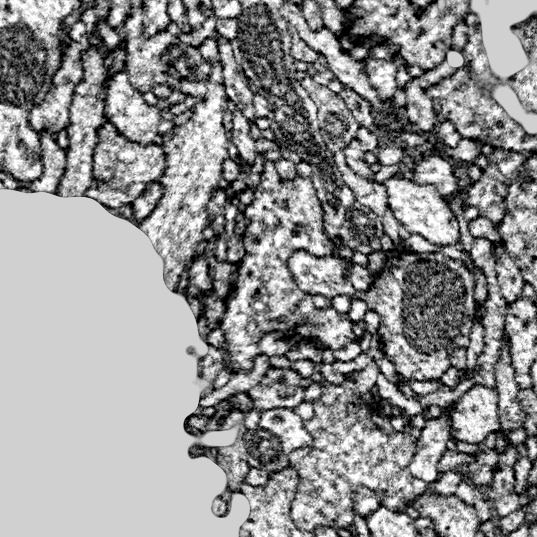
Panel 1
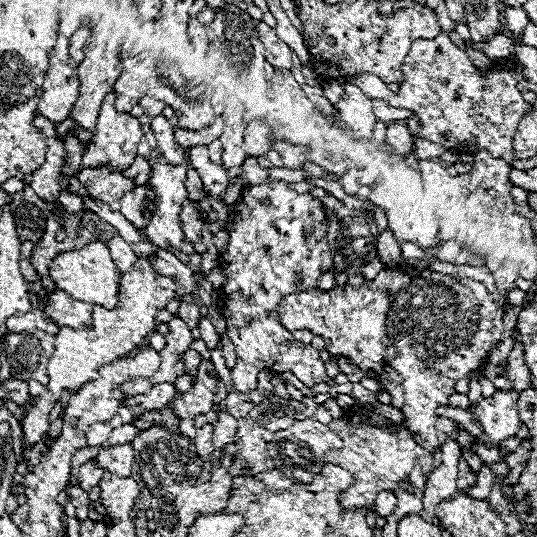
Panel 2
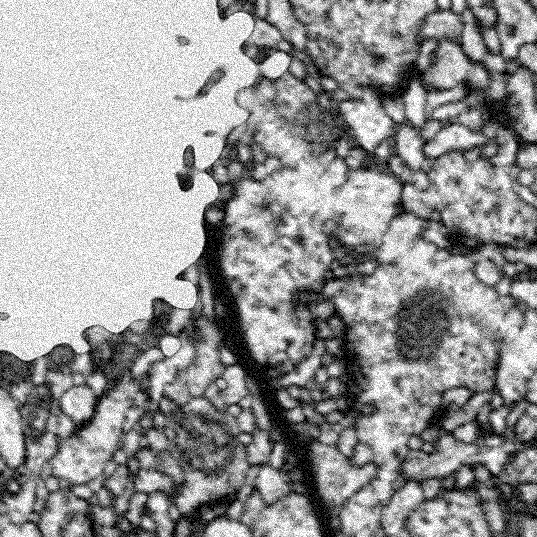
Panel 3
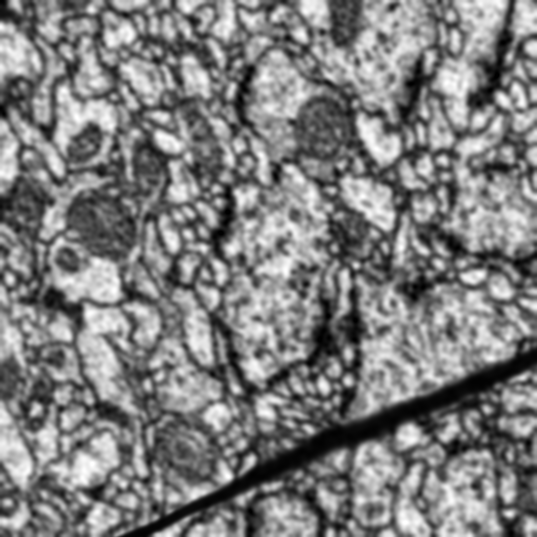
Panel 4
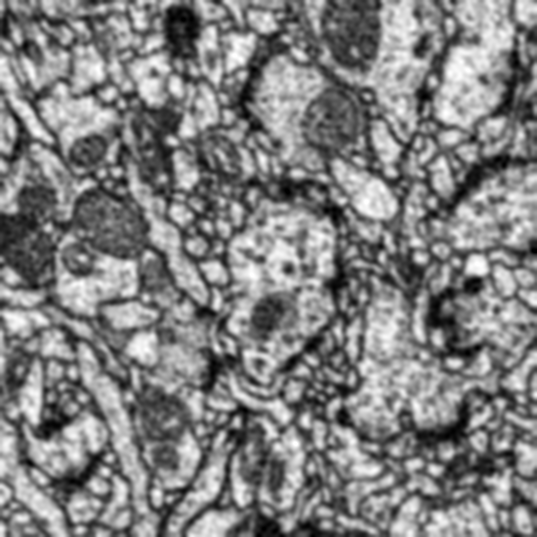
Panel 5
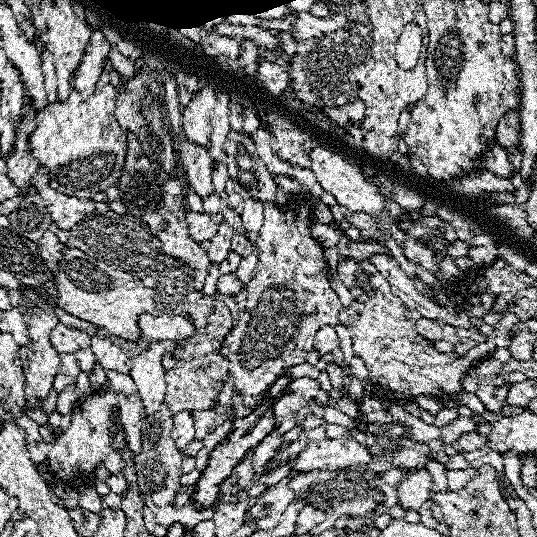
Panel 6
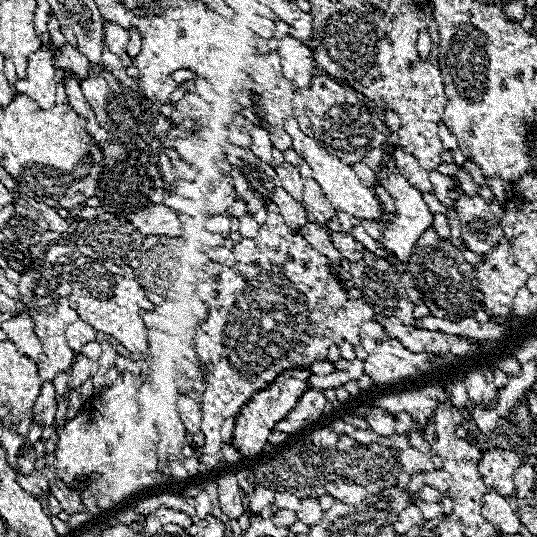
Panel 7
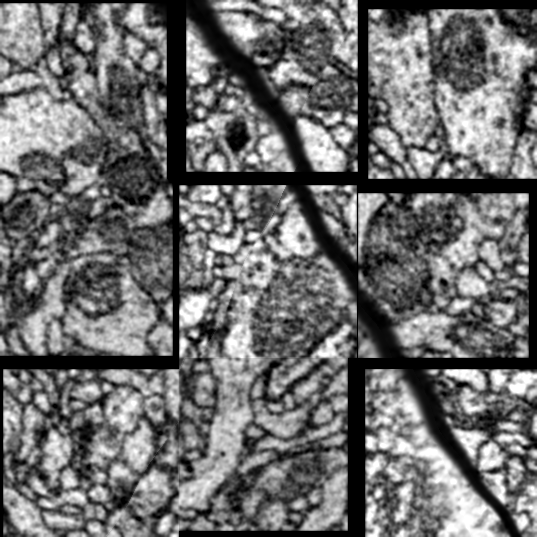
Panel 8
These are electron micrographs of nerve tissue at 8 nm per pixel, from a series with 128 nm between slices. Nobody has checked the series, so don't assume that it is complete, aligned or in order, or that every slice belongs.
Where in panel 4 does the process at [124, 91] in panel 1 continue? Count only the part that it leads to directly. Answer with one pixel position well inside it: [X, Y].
[85, 131]

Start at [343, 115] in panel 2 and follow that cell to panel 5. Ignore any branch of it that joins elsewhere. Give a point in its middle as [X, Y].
[386, 147]

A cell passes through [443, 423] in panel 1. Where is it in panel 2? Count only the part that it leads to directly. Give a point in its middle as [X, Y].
[443, 484]

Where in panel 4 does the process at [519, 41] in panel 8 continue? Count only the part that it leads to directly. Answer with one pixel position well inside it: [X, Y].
[483, 9]

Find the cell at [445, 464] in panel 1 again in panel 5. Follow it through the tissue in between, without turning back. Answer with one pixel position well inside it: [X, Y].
[419, 482]

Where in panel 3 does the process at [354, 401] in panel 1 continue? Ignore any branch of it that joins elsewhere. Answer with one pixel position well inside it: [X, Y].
[325, 477]

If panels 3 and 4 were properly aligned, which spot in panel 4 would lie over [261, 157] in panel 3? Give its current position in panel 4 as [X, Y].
[260, 146]

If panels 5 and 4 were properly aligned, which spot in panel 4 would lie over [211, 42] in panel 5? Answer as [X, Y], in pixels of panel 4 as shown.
[199, 40]

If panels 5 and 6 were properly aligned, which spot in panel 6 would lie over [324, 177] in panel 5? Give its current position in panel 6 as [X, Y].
[319, 174]

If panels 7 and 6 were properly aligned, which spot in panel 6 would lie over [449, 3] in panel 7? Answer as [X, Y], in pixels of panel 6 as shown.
[434, 3]

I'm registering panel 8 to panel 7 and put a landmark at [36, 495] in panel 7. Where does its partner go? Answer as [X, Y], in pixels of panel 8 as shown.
[41, 496]

